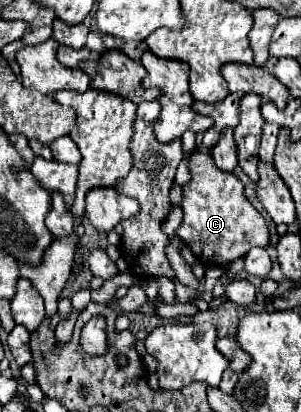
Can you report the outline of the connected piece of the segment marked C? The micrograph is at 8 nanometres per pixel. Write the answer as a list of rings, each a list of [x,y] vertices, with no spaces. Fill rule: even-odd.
[[[196,150],[190,156],[190,182],[182,186],[182,212],[184,220],[176,230],[176,236],[192,250],[204,268],[216,268],[216,264],[230,264],[244,256],[254,246],[268,246],[270,232],[262,214],[250,204],[244,194],[244,184],[232,174],[222,172],[210,152]]]

